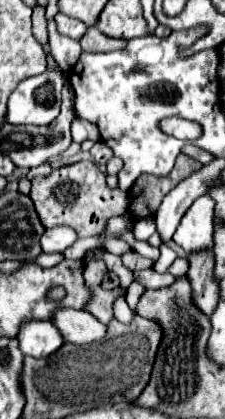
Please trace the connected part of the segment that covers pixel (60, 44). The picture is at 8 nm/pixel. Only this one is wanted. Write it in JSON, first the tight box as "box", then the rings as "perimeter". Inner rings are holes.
{"box":[48,18,80,70],"perimeter":[[[54,18],[48,20],[48,42],[50,42],[50,48],[52,48],[52,56],[56,60],[56,64],[62,68],[62,70],[70,70],[78,56],[80,56],[80,44],[72,38],[66,38],[62,36],[58,30],[56,30],[56,24],[54,24]]]}

